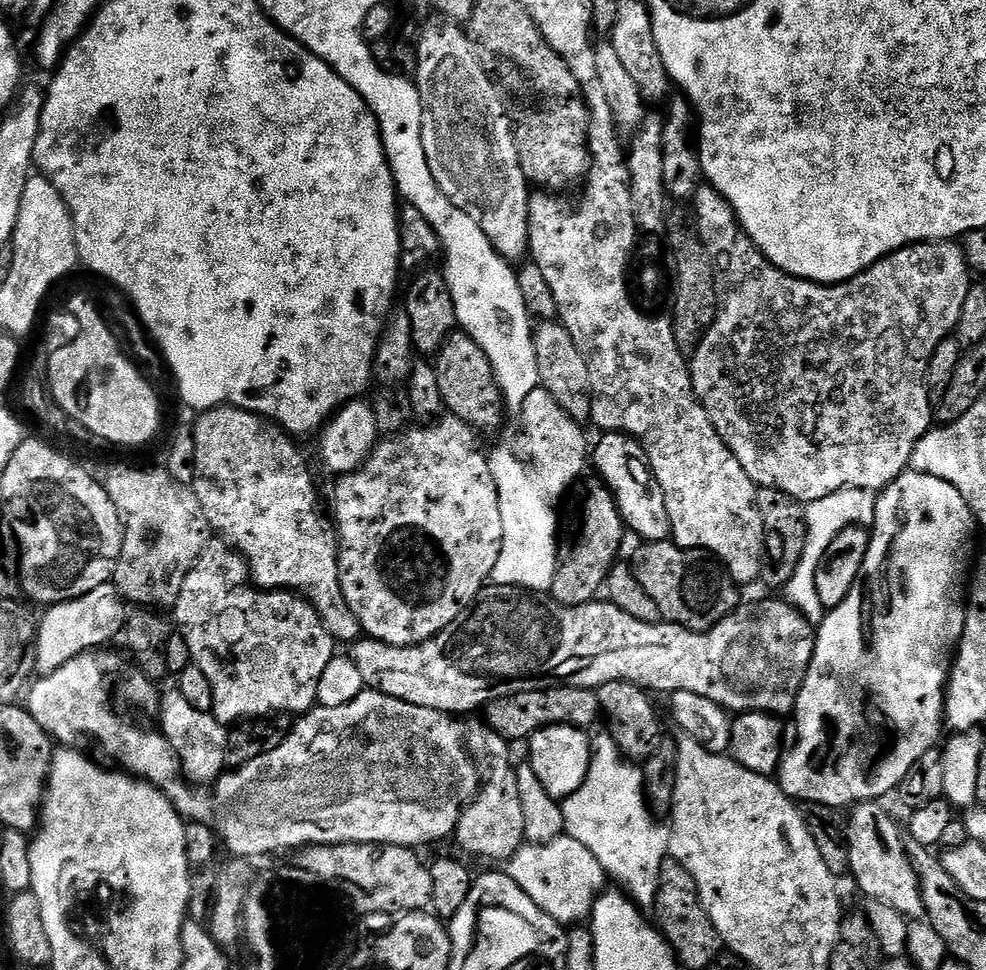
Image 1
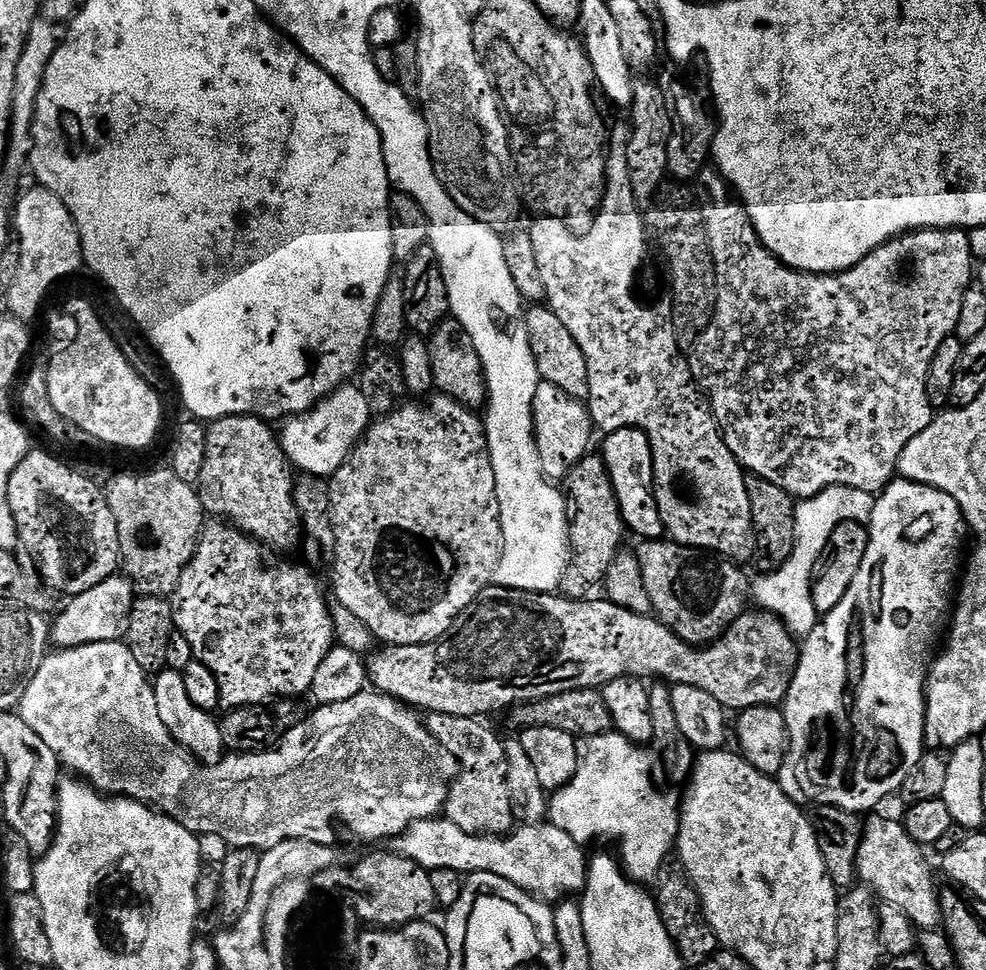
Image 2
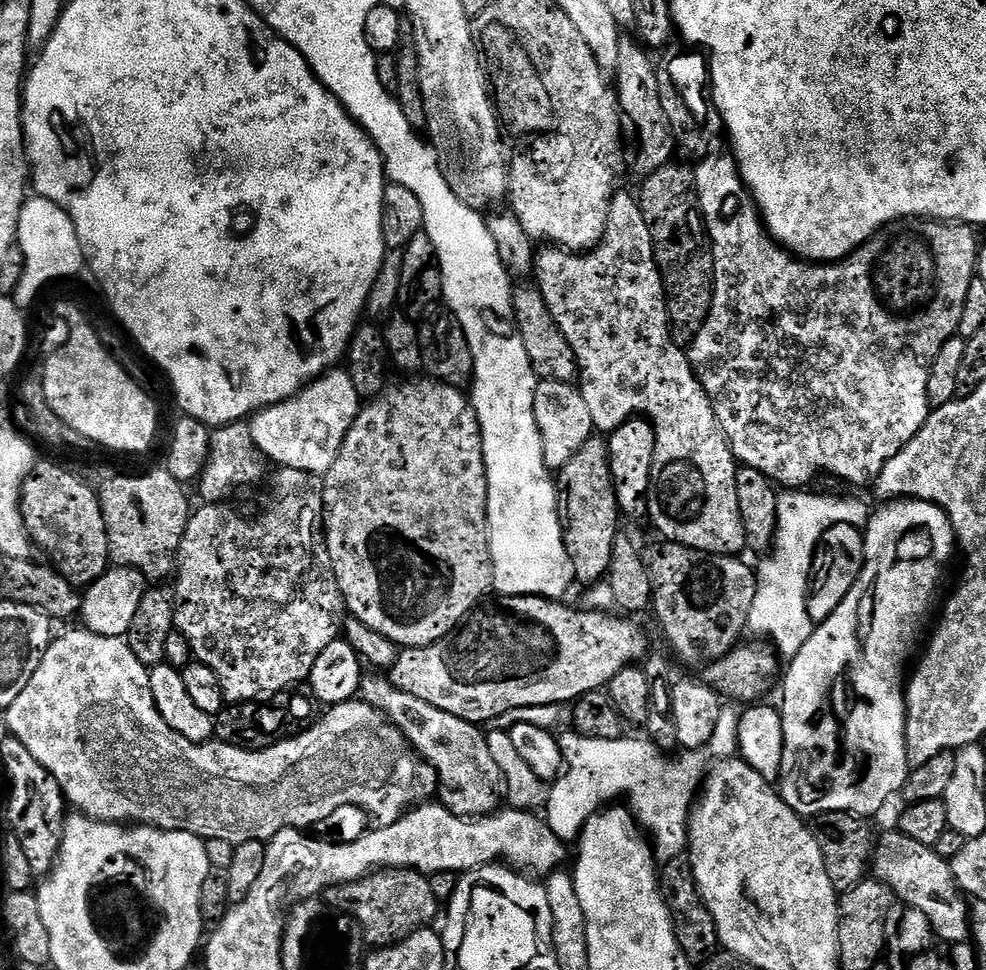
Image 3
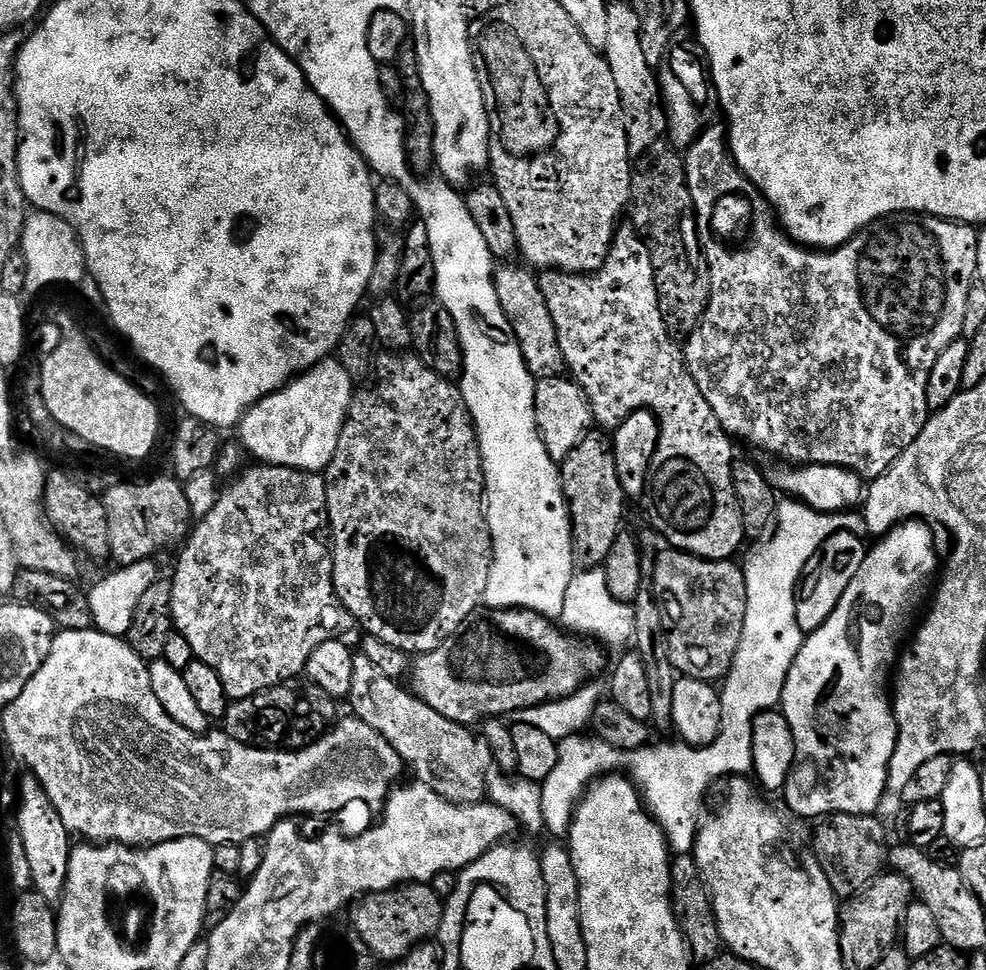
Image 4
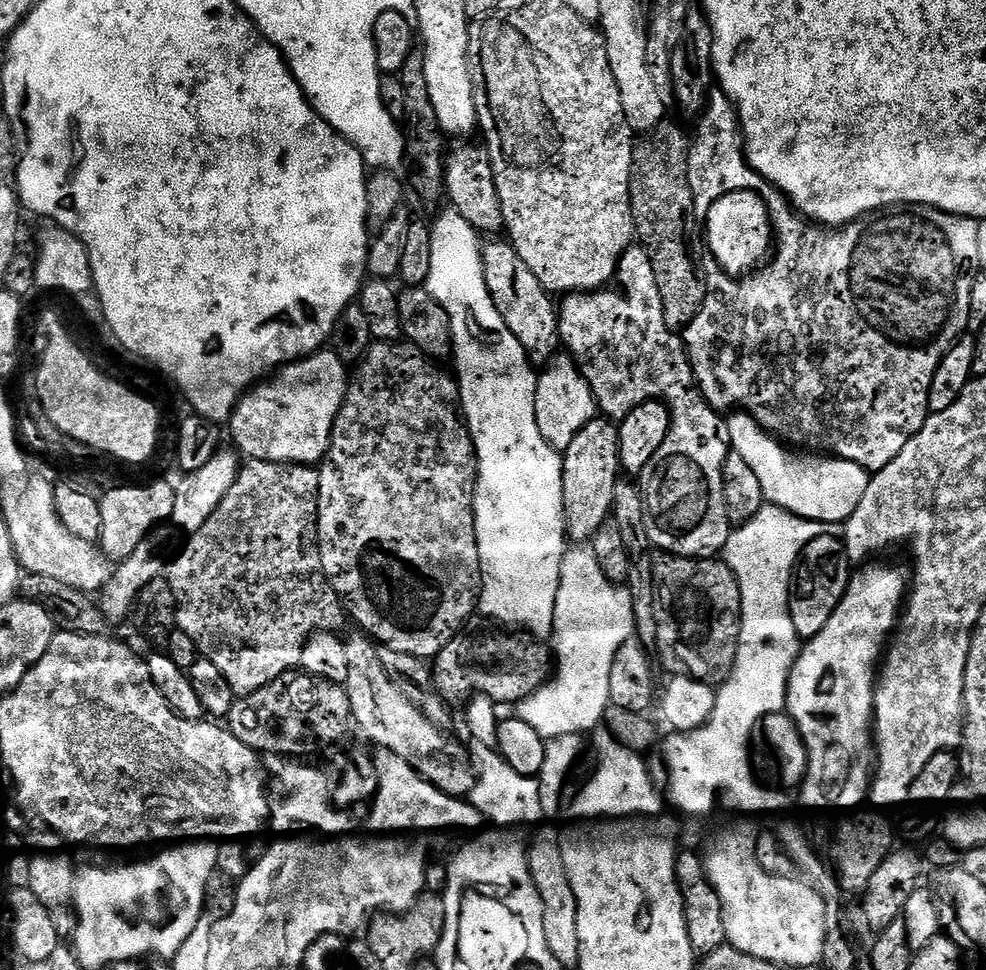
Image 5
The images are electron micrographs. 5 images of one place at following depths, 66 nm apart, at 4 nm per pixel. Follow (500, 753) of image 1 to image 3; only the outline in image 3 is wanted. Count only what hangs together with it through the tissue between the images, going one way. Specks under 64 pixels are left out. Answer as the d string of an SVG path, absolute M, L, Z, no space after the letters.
M384 674L365 675L360 681L358 696L388 717L421 761L436 767L440 775L439 803L454 815L467 818L486 816L497 810L495 788L498 788L498 773L486 735L477 725L454 718L454 714L446 714L446 710L438 710L430 706L430 702L414 698L414 694L406 694L406 690L398 690L398 686L394 686Z

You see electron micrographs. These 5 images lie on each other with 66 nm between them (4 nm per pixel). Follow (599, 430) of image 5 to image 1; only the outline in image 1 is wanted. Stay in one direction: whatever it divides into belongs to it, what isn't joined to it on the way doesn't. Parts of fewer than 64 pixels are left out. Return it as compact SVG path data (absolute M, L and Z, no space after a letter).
M581 479L571 493L572 545L568 548L568 557L559 561L550 589L551 599L567 608L590 604L597 599L596 591L604 588L604 580L613 564L617 563L620 543L626 537L624 519L620 516L612 492L603 480L588 479Z

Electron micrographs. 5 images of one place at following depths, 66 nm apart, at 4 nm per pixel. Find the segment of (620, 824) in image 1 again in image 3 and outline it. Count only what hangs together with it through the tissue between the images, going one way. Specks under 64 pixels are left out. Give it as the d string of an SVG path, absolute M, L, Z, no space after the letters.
M568 730L568 733L566 733L565 736L561 735L559 737L559 742L560 749L562 749L564 767L560 775L557 776L555 780L551 781L549 788L552 789L548 792L548 814L546 814L546 821L550 830L552 830L560 840L565 842L575 841L577 837L579 837L581 830L584 828L585 822L587 822L591 816L596 815L596 813L601 811L605 806L619 801L616 800L619 796L625 796L625 798L628 799L628 801L626 801L627 807L630 809L637 825L639 825L639 827L650 837L651 847L654 849L655 855L659 857L661 861L672 860L675 856L685 855L688 847L688 817L690 815L690 809L698 795L698 789L701 787L703 778L708 770L706 766L706 758L704 756L706 755L705 753L698 750L686 750L680 754L682 756L678 760L667 760L668 756L660 750L655 741L649 738L643 738L643 740L631 740L631 735L628 734L625 734L625 736L618 738L617 740L614 738L590 738L589 736L584 736L582 733L575 730Z

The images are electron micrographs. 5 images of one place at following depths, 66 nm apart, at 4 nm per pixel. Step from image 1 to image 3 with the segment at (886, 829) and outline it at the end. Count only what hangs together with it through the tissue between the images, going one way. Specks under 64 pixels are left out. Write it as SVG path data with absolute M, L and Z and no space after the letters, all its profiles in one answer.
M899 830L879 833L872 849L871 865L875 877L887 885L897 899L927 919L931 933L945 940L948 946L965 943L970 936L970 904L958 891L952 865L939 856L935 847L928 847L906 837Z

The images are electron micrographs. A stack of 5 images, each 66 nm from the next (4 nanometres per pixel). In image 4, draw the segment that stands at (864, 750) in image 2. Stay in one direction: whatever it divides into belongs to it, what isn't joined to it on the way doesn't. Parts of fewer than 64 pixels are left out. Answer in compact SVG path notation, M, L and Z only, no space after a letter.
M923 519L905 520L903 524L896 525L895 528L891 528L889 532L879 537L875 541L876 545L869 552L864 549L863 542L852 533L852 530L836 532L824 543L824 547L813 556L807 566L807 572L796 595L795 606L799 628L807 636L802 650L798 652L794 666L790 668L790 674L787 675L786 686L783 688L783 698L780 703L781 711L787 721L790 722L791 732L794 734L794 742L796 743L796 757L792 763L792 773L788 775L788 782L782 789L782 797L784 796L789 810L796 816L823 818L832 816L836 812L870 816L877 811L875 808L884 800L884 791L888 788L888 772L890 773L892 768L892 756L896 753L896 746L899 741L894 708L890 699L890 677L897 667L898 657L902 652L900 639L904 635L906 635L905 637L909 635L910 629L913 627L912 615L919 610L920 603L923 602L924 595L928 592L928 579L936 572L936 536L932 531L934 531L933 525Z

